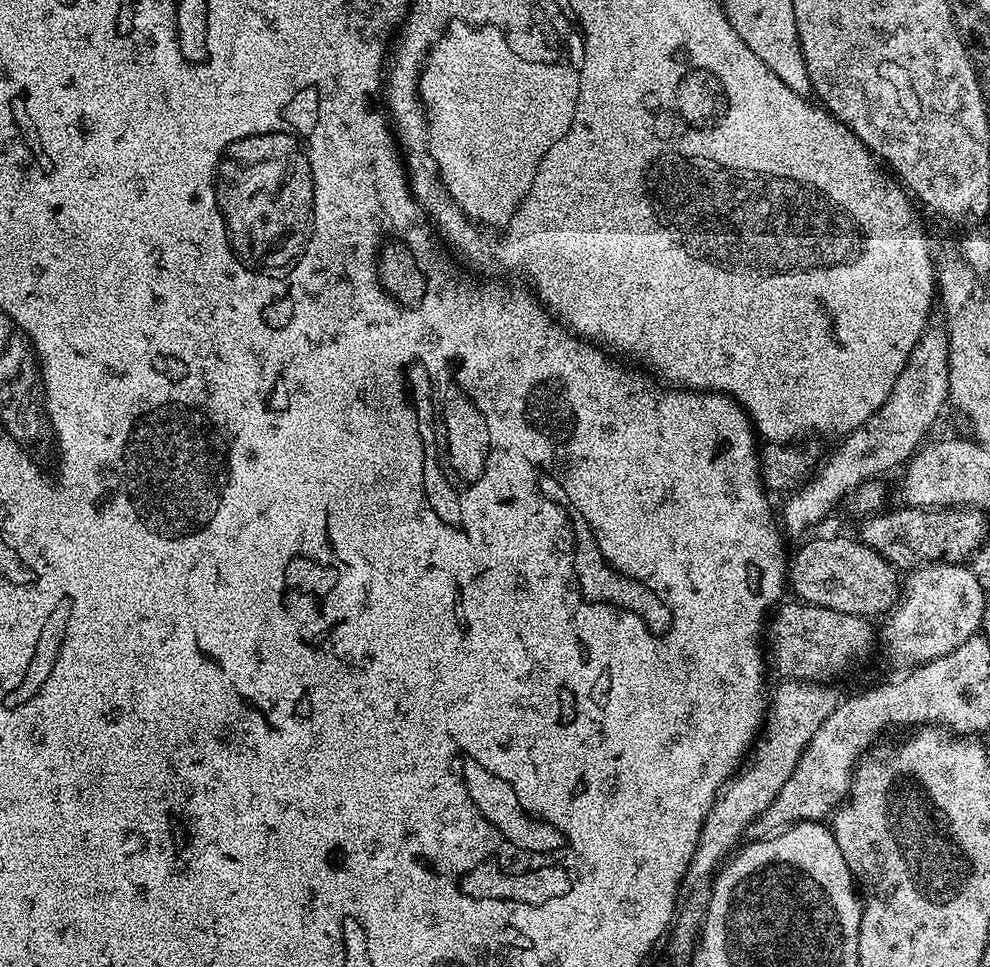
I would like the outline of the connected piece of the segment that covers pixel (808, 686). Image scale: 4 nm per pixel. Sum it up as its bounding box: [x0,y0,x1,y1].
[688,678,838,880]

